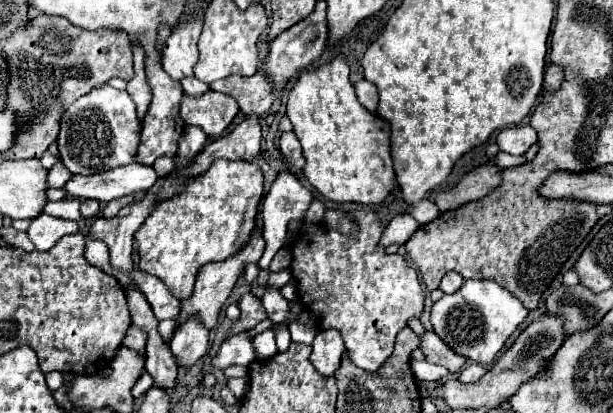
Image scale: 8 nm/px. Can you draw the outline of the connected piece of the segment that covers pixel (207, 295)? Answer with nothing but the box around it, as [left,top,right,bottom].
[179,228,265,328]

